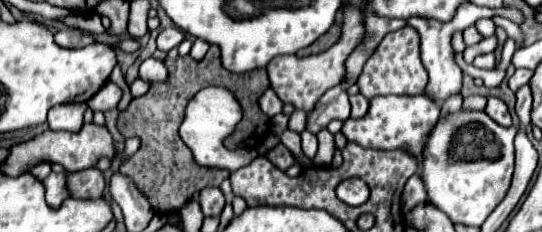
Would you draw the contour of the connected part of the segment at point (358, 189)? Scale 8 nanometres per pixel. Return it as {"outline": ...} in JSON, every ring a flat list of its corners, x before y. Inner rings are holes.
{"outline":[[349,178,337,186,337,198,349,206,361,206,369,198,369,188,363,180]]}

